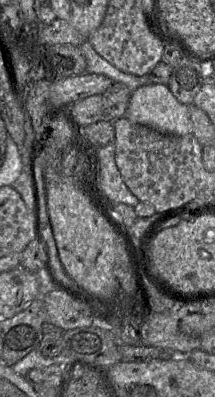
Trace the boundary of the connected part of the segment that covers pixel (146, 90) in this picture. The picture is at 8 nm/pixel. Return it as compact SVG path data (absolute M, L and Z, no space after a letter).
M150 83L134 90L125 117L164 134L192 133L189 105L180 103L165 84Z

